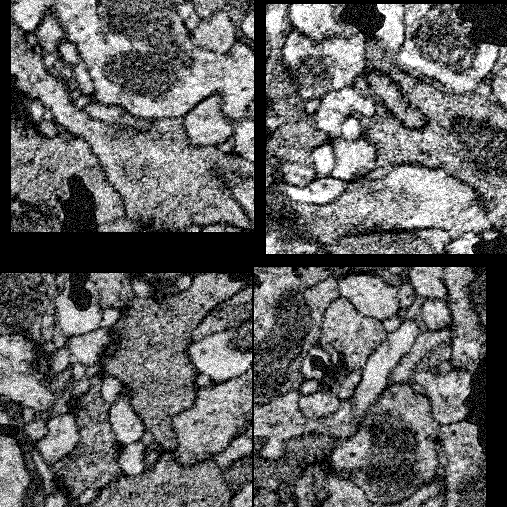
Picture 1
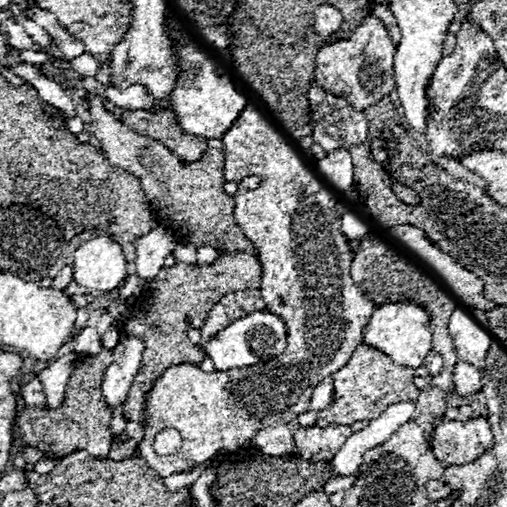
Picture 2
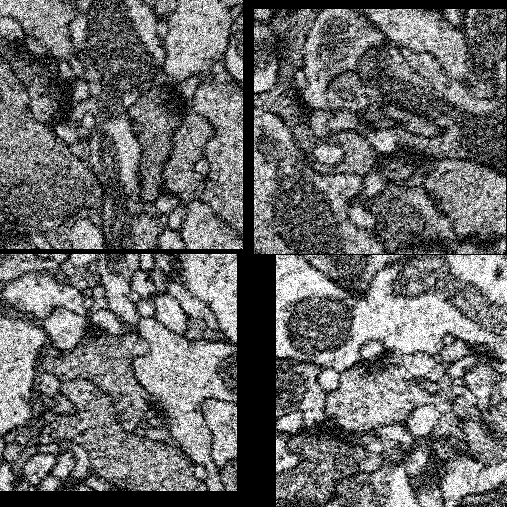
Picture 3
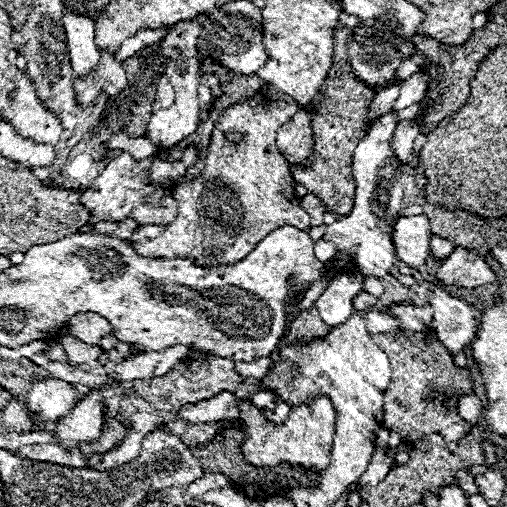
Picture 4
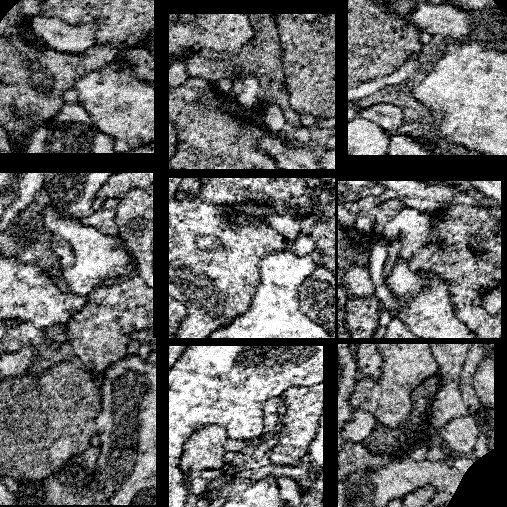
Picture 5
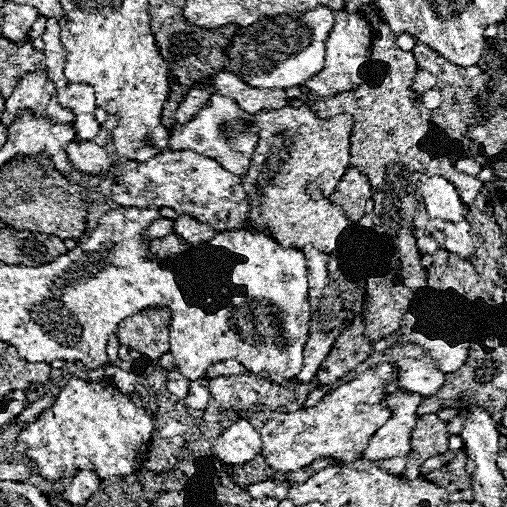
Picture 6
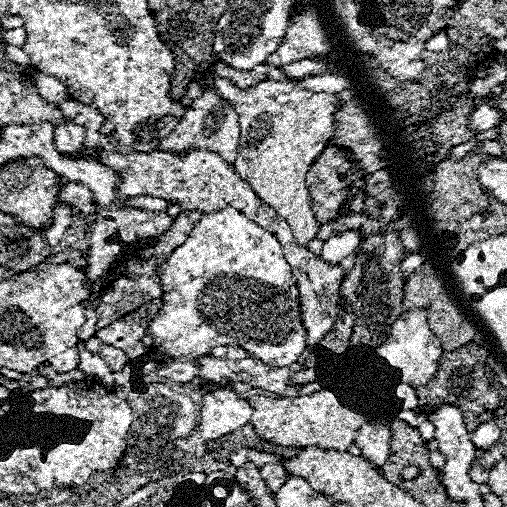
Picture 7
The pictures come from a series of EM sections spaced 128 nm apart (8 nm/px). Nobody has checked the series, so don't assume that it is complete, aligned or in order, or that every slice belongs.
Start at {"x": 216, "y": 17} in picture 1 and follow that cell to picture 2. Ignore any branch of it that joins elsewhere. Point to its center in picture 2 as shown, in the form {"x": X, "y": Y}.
{"x": 305, "y": 267}

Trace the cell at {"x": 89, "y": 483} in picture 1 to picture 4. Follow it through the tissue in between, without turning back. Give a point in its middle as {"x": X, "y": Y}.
{"x": 423, "y": 369}

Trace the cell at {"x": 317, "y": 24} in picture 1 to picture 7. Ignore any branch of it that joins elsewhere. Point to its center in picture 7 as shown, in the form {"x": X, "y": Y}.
{"x": 211, "y": 123}

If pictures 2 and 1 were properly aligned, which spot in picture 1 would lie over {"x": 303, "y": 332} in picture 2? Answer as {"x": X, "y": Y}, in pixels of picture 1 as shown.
{"x": 268, "y": 313}

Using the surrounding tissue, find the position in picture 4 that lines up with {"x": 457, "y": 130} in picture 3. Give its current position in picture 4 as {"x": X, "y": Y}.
{"x": 69, "y": 169}

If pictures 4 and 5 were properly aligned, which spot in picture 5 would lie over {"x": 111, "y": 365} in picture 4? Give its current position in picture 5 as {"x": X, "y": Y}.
{"x": 240, "y": 462}

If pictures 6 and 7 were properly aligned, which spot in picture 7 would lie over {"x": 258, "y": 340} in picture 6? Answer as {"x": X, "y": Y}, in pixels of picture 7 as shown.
{"x": 245, "y": 327}

